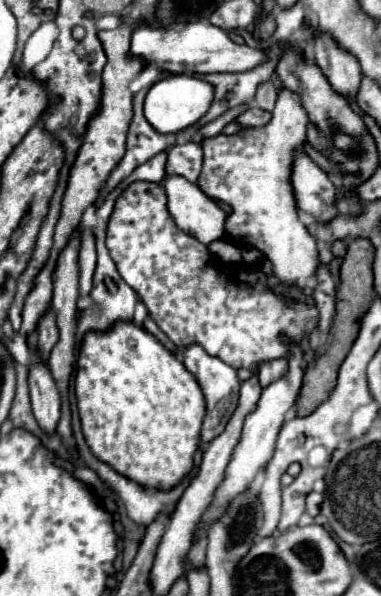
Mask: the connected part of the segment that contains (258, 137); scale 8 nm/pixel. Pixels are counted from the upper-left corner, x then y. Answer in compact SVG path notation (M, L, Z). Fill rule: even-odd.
M289 89L279 91L273 117L263 129L245 127L237 135L217 135L217 137L201 141L205 159L203 159L201 177L197 181L203 193L231 207L231 215L227 217L227 225L225 225L227 239L241 247L257 247L273 263L273 273L279 277L279 281L285 285L297 285L299 289L305 287L307 279L319 267L319 253L317 253L315 237L307 231L307 227L299 219L295 193L291 185L293 153L301 149L303 143L307 141L307 125L309 125L309 119L299 97L295 97L295 93L291 93Z

